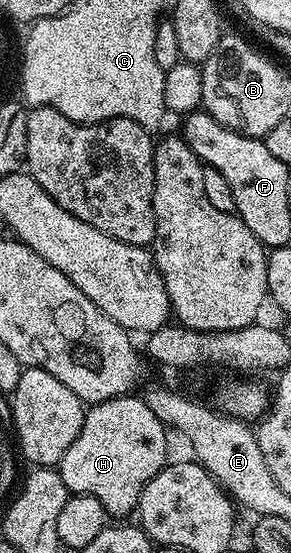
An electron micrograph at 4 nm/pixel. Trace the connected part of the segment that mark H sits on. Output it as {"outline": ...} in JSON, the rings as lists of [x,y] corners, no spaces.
{"outline":[[[130,393],[115,399],[104,399],[102,403],[92,404],[85,412],[79,437],[71,441],[71,449],[63,453],[59,470],[63,485],[74,495],[90,495],[103,505],[106,516],[130,515],[137,510],[137,502],[151,477],[155,477],[167,465],[165,454],[169,451],[169,439],[165,436],[167,427],[162,424],[141,397]]]}

